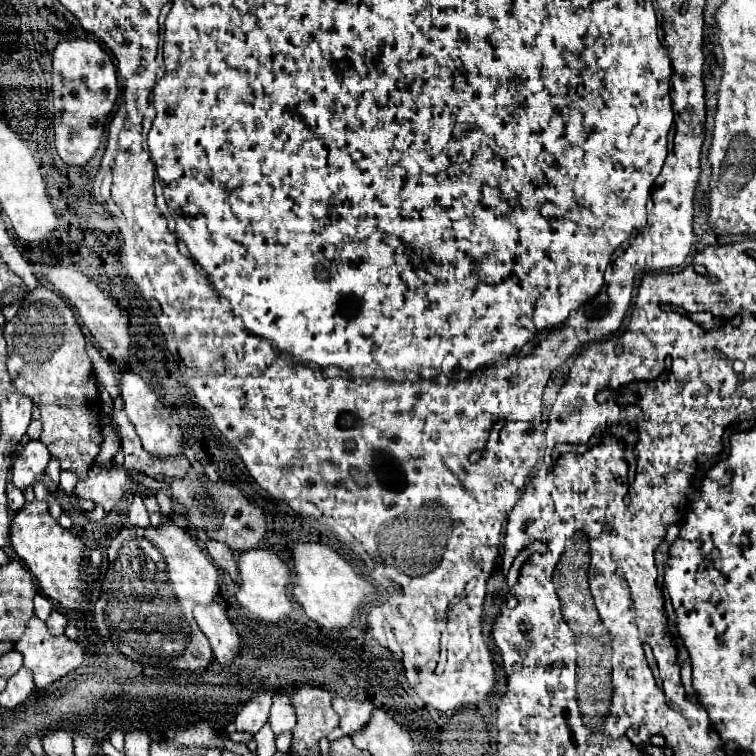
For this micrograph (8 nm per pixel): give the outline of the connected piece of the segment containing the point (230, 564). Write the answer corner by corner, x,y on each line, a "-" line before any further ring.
208,539
208,541
206,541
206,551
208,551
208,555
212,557
212,561
216,563
216,567
224,569
224,571
238,583
238,565
236,565
234,553
230,555
230,547
228,547
226,543

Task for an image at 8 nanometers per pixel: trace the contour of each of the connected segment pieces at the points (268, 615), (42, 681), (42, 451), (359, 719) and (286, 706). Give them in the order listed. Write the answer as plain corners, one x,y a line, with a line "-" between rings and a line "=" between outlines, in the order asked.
260,547
242,551
238,555
238,565
240,565
240,585
236,591
238,605
248,609
254,617
268,621
268,623
276,623
276,621
284,619
292,609
292,601
286,591
286,587
290,583
288,565
282,563
274,551
260,549
=
38,617
30,619
26,633
14,643
14,649
24,655
24,667
28,667
34,673
34,683
40,689
46,687
48,683
60,679
62,675
74,671
82,663
82,657
84,657
84,653
76,641
70,641
66,635
58,635
58,637
50,635
44,621
40,621
=
28,441
12,463
12,483
18,489
26,489
44,475
50,461
50,453
40,441
=
336,697
332,701
334,711
340,715
340,729
344,731
344,735
352,735
354,731
362,729
372,713
372,705
370,701
356,701
356,699
344,699
344,697
=
276,695
274,703
272,703
268,725
272,727
272,731
276,735
280,735
280,733
292,731
294,723
296,723
296,715
294,715
294,707
290,703
290,697
288,695

